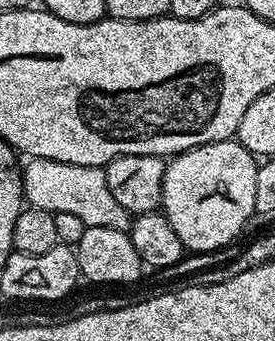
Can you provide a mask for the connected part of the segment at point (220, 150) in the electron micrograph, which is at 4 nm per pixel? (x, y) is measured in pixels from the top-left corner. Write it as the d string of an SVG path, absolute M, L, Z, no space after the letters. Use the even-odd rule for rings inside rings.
M237 139L198 145L195 149L186 149L184 153L170 158L163 170L161 211L169 219L173 231L177 231L177 239L181 239L184 250L211 253L214 249L223 249L246 227L247 220L256 216L258 170L255 154L250 153Z

